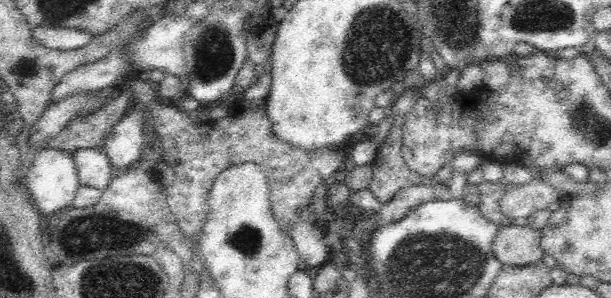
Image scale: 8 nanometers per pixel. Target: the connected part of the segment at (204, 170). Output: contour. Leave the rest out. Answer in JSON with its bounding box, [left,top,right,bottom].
[147,98,343,244]

